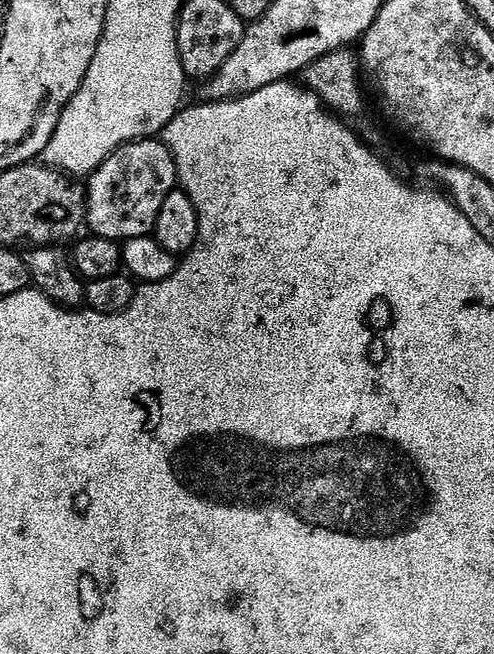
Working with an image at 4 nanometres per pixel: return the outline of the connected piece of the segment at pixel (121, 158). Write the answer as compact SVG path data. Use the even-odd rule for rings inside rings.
M141 138L124 144L106 162L97 166L86 180L87 189L87 227L98 236L105 236L108 240L123 242L145 230L151 229L158 218L158 210L162 210L162 202L177 187L176 160L172 156L172 149L160 138Z

